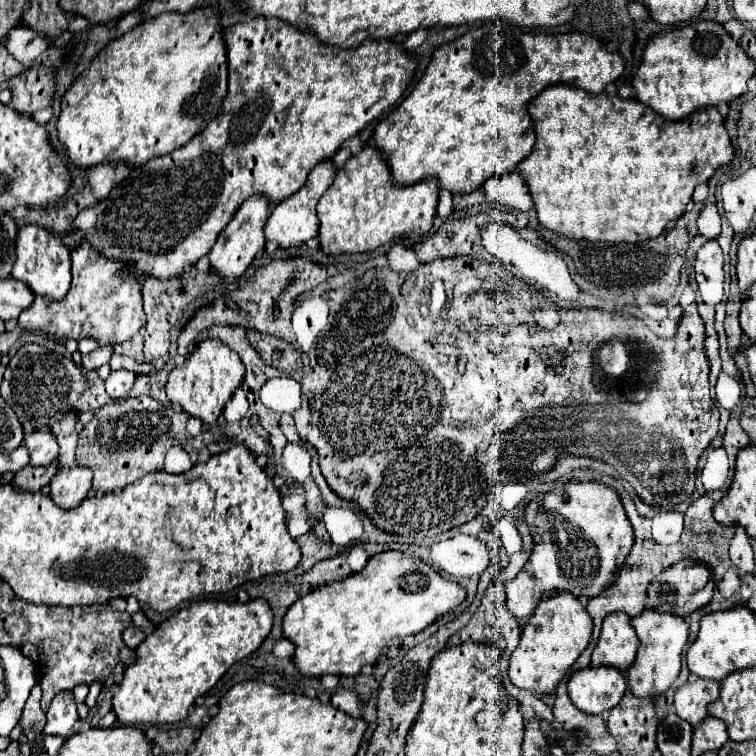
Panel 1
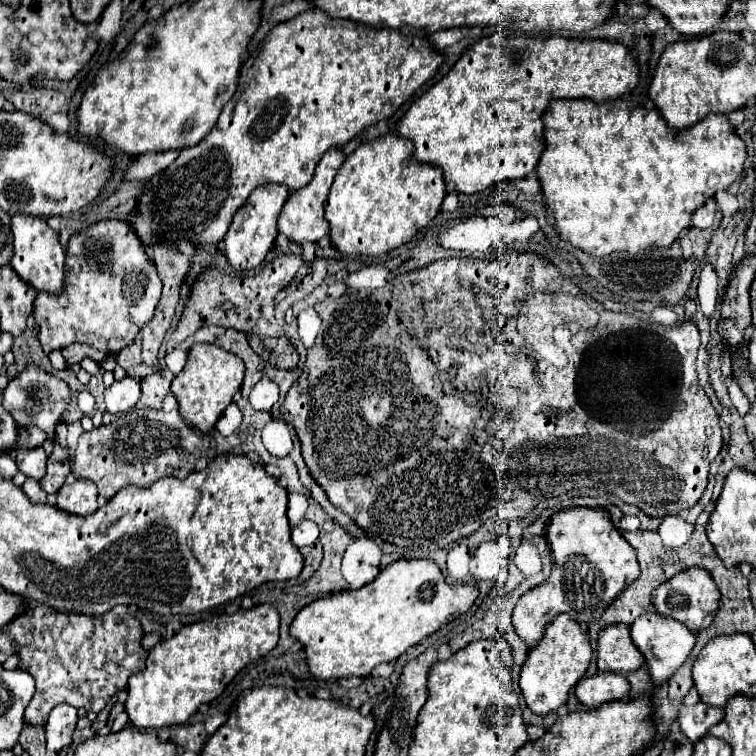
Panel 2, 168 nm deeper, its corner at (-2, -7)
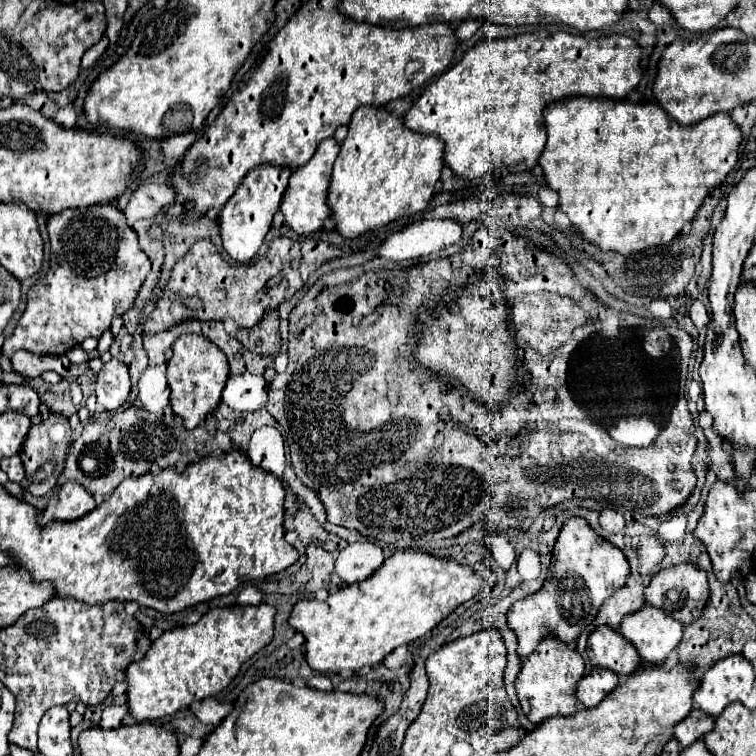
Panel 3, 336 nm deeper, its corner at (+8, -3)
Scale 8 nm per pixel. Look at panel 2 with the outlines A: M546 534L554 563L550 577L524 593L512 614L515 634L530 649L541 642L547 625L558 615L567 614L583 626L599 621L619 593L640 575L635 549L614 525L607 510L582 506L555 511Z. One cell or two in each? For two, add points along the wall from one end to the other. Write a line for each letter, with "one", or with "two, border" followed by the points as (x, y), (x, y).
A: one

